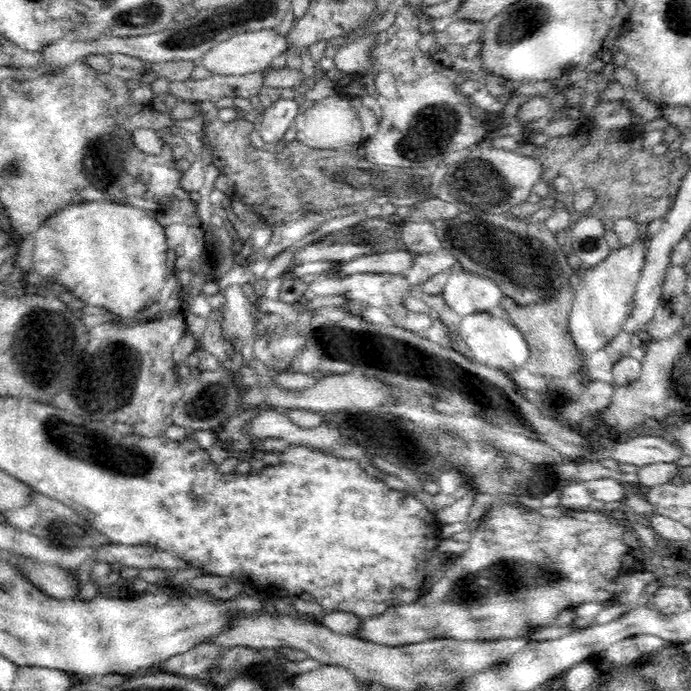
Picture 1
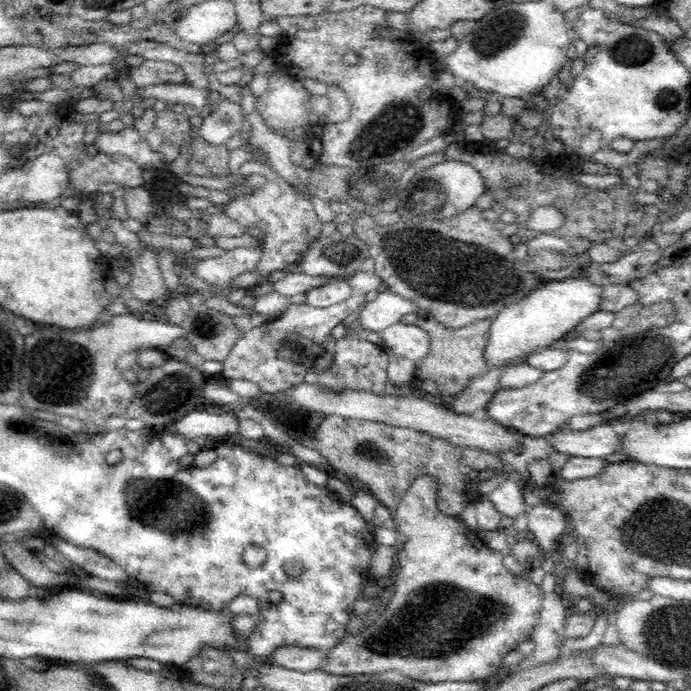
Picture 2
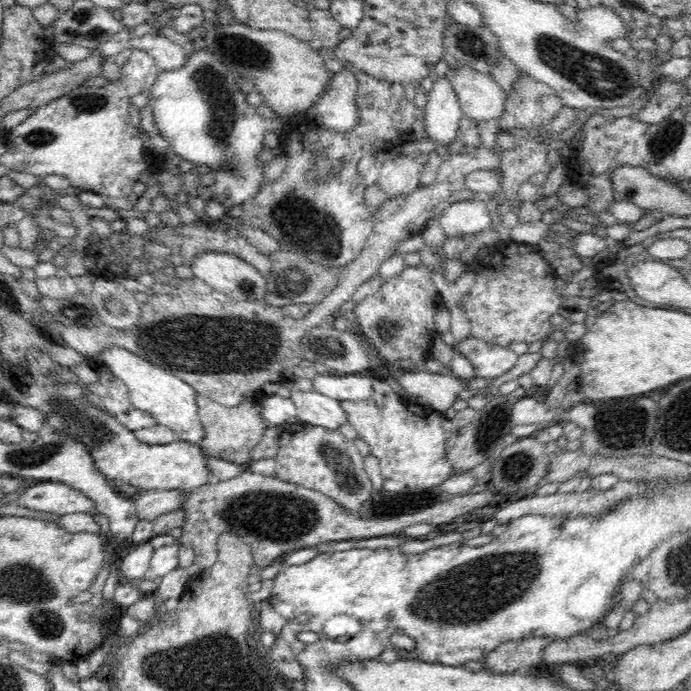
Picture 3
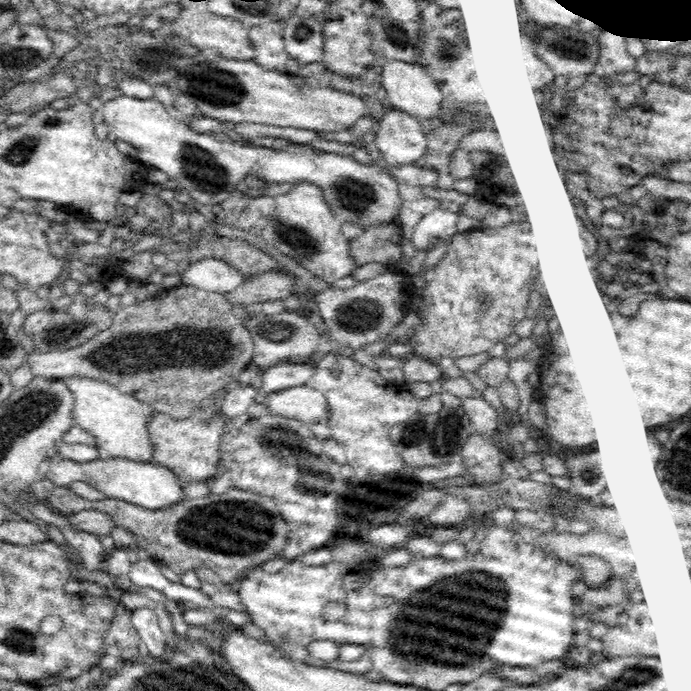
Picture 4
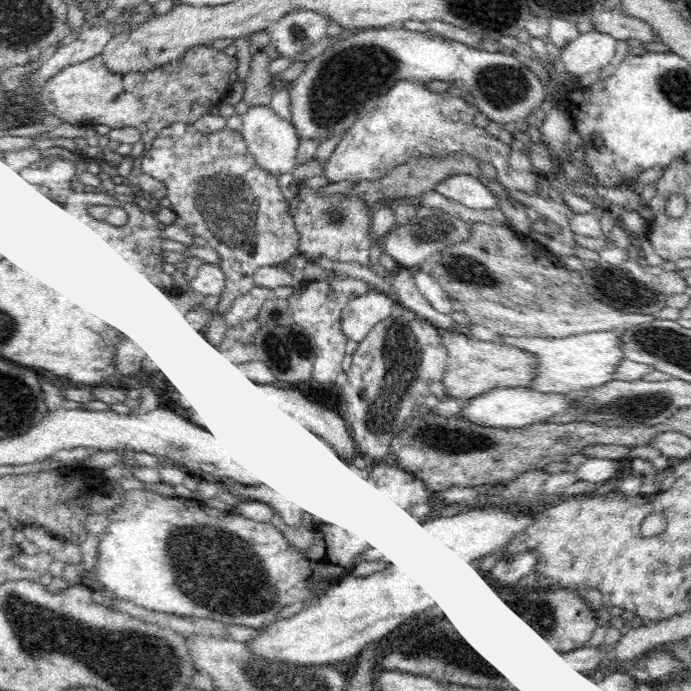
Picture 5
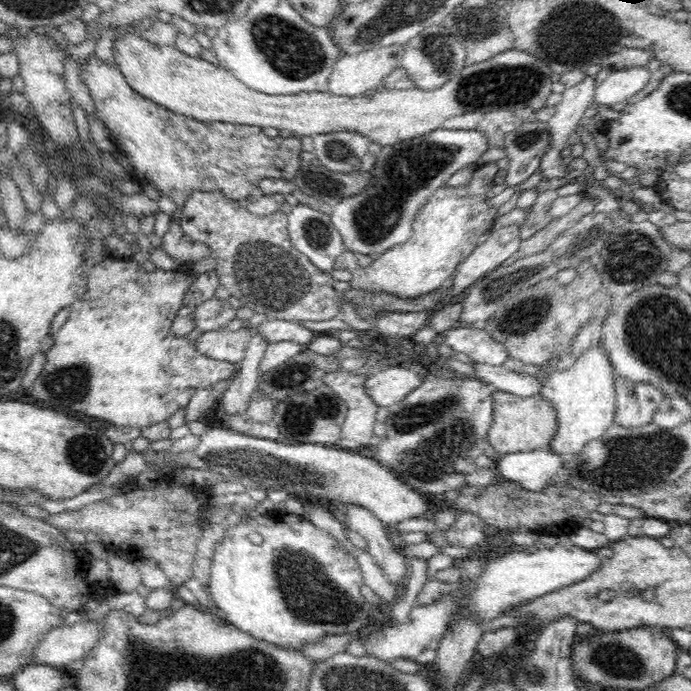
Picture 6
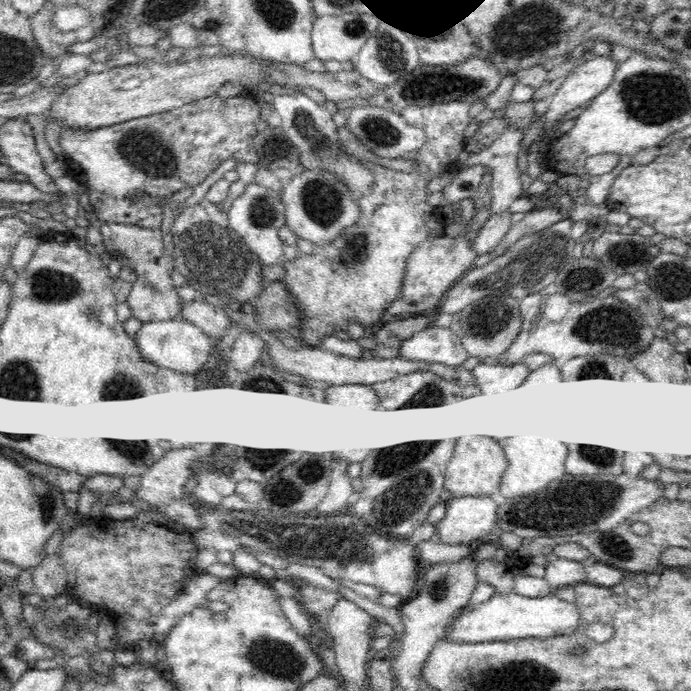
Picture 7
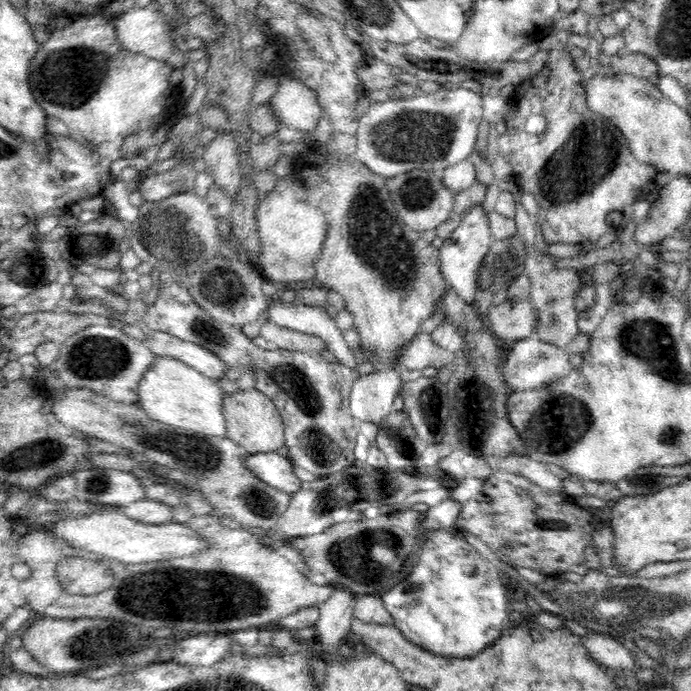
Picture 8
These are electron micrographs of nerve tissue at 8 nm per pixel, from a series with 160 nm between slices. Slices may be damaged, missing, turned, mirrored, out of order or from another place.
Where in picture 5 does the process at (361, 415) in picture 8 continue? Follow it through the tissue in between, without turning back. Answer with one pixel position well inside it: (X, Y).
(356, 321)

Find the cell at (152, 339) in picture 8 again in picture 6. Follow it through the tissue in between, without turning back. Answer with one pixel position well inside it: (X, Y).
(502, 380)

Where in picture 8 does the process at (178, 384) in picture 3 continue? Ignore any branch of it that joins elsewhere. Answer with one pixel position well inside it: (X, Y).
(181, 396)

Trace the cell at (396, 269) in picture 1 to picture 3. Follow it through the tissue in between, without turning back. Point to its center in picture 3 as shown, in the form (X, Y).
(443, 391)

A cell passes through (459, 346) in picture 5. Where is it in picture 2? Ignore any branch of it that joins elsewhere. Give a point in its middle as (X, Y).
(455, 357)

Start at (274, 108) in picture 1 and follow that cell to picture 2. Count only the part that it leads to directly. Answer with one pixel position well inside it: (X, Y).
(227, 117)

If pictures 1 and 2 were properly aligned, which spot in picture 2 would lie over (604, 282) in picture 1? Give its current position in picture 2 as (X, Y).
(556, 288)

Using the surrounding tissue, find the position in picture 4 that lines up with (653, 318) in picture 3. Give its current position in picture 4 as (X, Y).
(668, 306)

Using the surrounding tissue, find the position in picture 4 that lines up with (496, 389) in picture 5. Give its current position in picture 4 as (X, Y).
(182, 480)

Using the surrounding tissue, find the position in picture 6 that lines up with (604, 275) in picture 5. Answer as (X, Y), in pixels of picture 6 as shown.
(623, 234)

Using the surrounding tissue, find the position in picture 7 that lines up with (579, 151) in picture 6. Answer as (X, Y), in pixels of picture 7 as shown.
(534, 156)

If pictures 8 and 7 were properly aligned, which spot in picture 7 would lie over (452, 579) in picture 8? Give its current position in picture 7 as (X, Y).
(235, 644)

